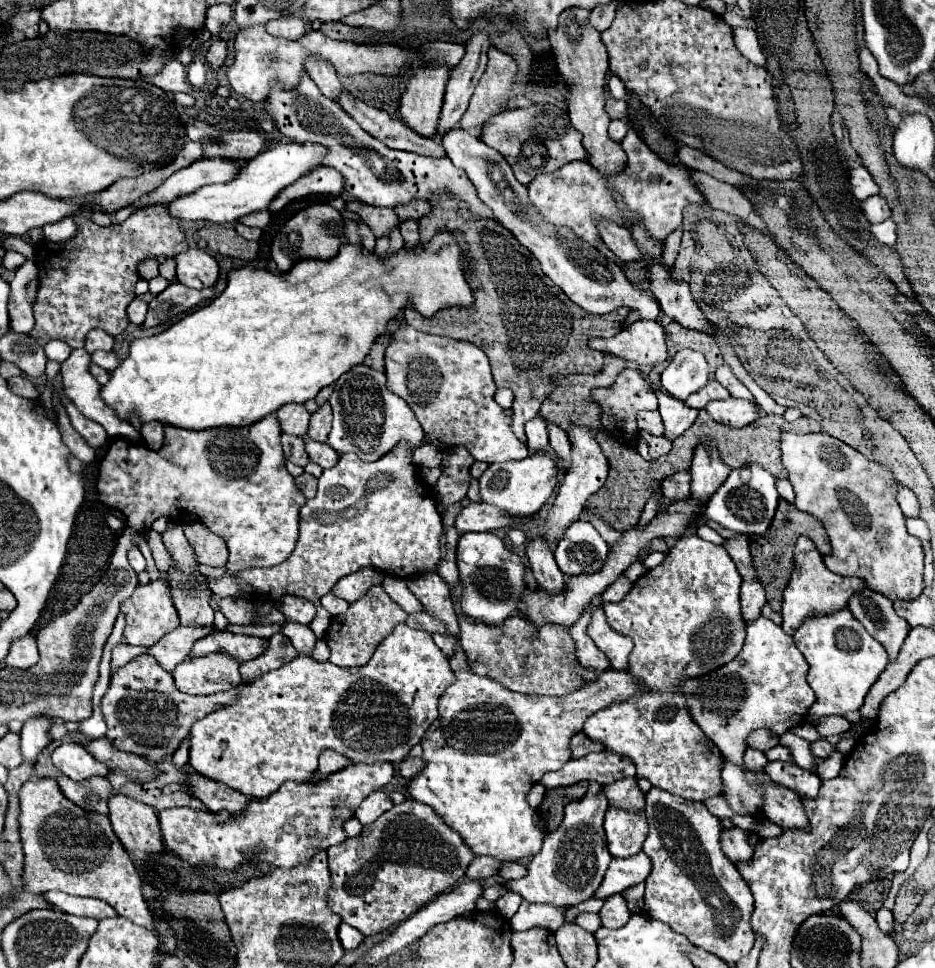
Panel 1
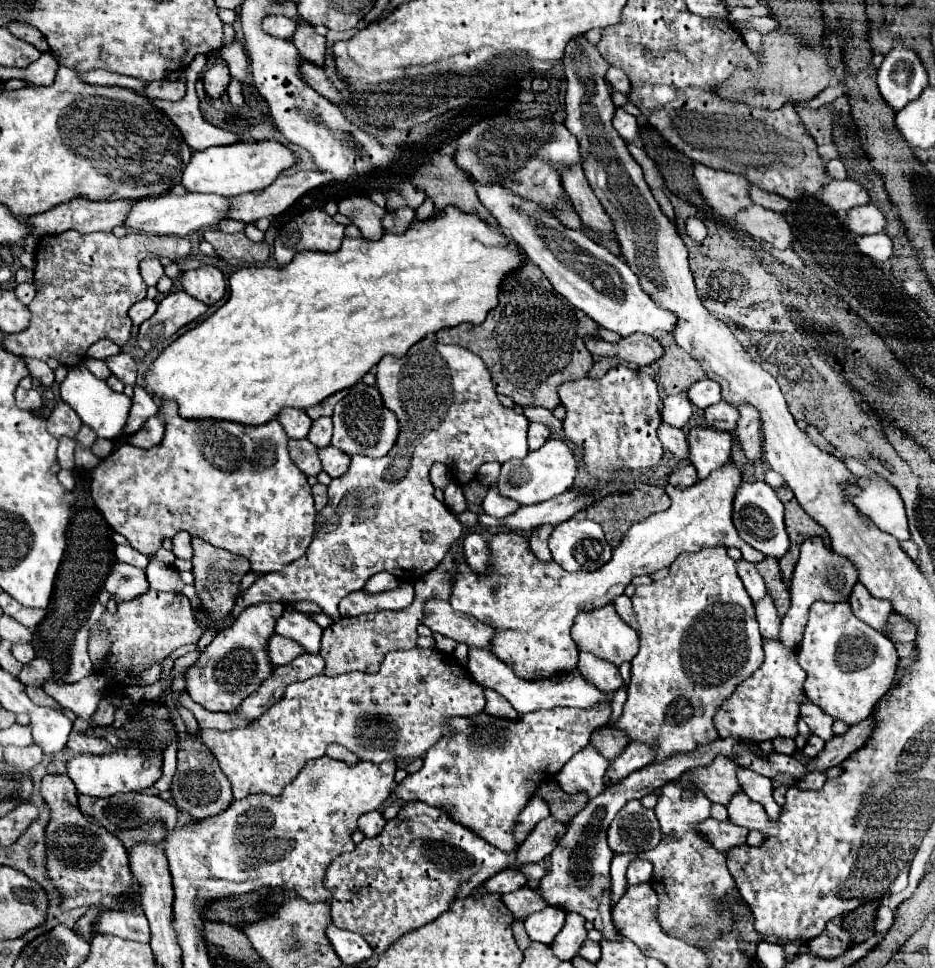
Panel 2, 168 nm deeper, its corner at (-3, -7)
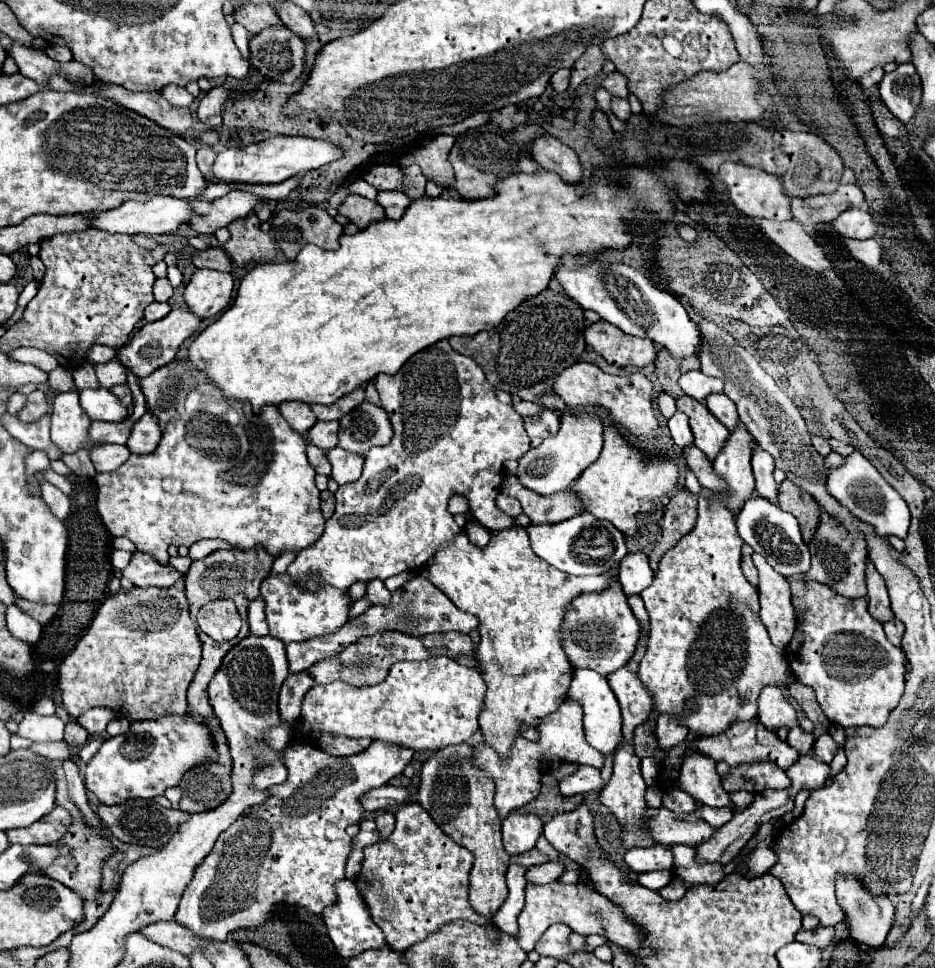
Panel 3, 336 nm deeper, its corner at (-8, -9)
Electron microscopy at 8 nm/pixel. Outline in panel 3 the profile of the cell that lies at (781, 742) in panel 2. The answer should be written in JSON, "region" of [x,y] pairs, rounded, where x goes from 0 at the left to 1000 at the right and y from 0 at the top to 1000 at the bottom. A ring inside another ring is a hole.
{"region":[[[849,751],[849,755],[843,757],[843,770],[851,774],[856,780],[862,780],[868,774],[868,768],[871,768],[871,759],[862,757],[858,751]]]}

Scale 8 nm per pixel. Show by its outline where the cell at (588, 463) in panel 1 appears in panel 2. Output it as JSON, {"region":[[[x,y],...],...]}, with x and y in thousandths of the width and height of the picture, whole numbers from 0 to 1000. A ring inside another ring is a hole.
{"region":[[[660,377],[643,392],[624,389],[617,394],[604,394],[596,404],[606,423],[606,431],[602,433],[604,449],[611,458],[624,464],[628,487],[641,501],[651,499],[660,487],[698,485],[705,480],[709,472],[709,460],[703,451],[707,439],[707,410],[698,389]]]}

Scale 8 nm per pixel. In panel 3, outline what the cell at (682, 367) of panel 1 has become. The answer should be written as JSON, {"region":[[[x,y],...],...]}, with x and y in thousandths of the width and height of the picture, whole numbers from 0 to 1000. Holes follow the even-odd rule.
{"region":[[[723,425],[714,433],[714,443],[717,443],[717,449],[719,449],[719,454],[721,454],[721,458],[725,462],[734,462],[734,458],[742,456],[738,439],[736,439],[736,429],[729,427],[729,425]]]}

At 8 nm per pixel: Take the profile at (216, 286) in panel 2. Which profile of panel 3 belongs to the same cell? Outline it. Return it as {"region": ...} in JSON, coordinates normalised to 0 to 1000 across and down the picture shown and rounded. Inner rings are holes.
{"region":[[[210,278],[197,299],[199,315],[216,330],[229,327],[246,313],[250,288],[246,282],[227,278]]]}

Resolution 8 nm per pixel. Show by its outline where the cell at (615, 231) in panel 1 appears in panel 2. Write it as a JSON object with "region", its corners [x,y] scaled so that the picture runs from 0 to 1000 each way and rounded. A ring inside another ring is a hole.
{"region":[[[613,170],[613,175],[604,175],[604,179],[600,179],[600,189],[602,189],[602,195],[606,197],[606,201],[611,204],[611,210],[615,214],[617,222],[621,224],[621,228],[626,232],[634,235],[639,241],[658,243],[656,230],[649,224],[647,216],[643,214],[641,206],[636,204],[634,195],[630,193],[621,170]]]}

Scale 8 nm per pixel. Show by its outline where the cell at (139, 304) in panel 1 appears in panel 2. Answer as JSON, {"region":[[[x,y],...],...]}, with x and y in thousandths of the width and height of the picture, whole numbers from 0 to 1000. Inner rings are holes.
{"region":[[[153,309],[153,311],[147,311],[140,319],[138,319],[138,327],[144,336],[151,336],[153,332],[157,332],[159,327],[164,327],[168,319],[168,313],[164,309]]]}

